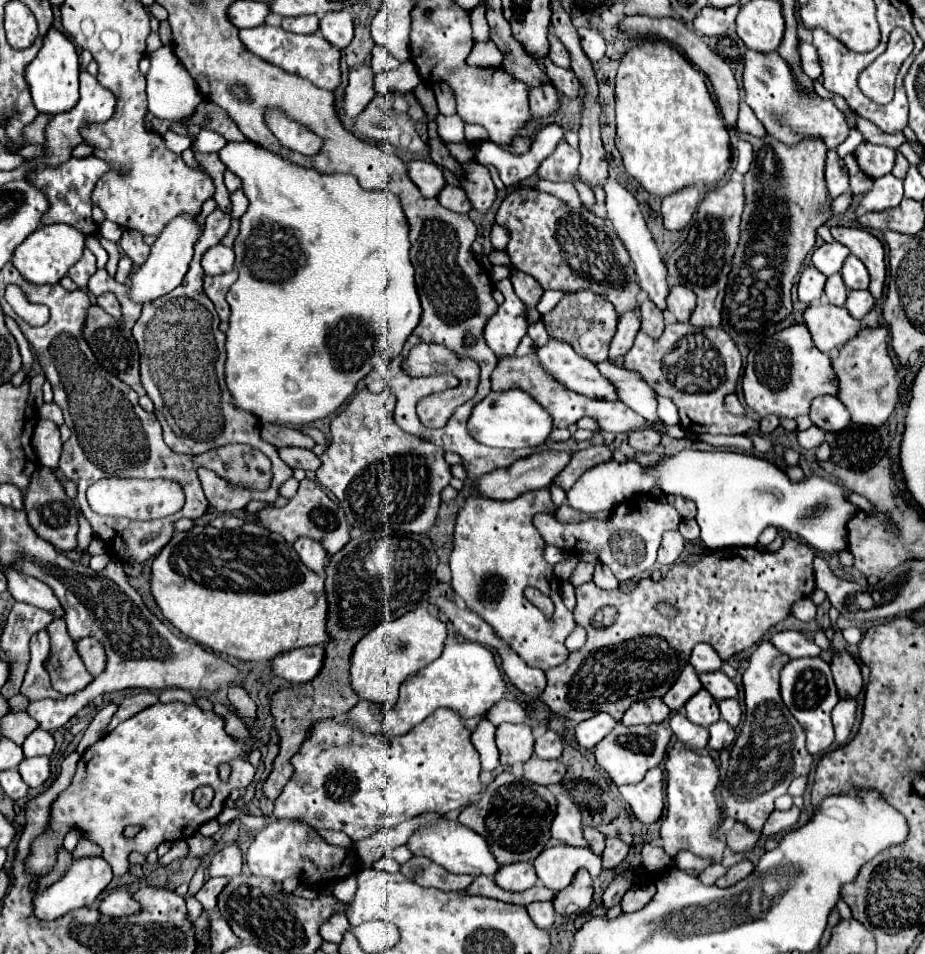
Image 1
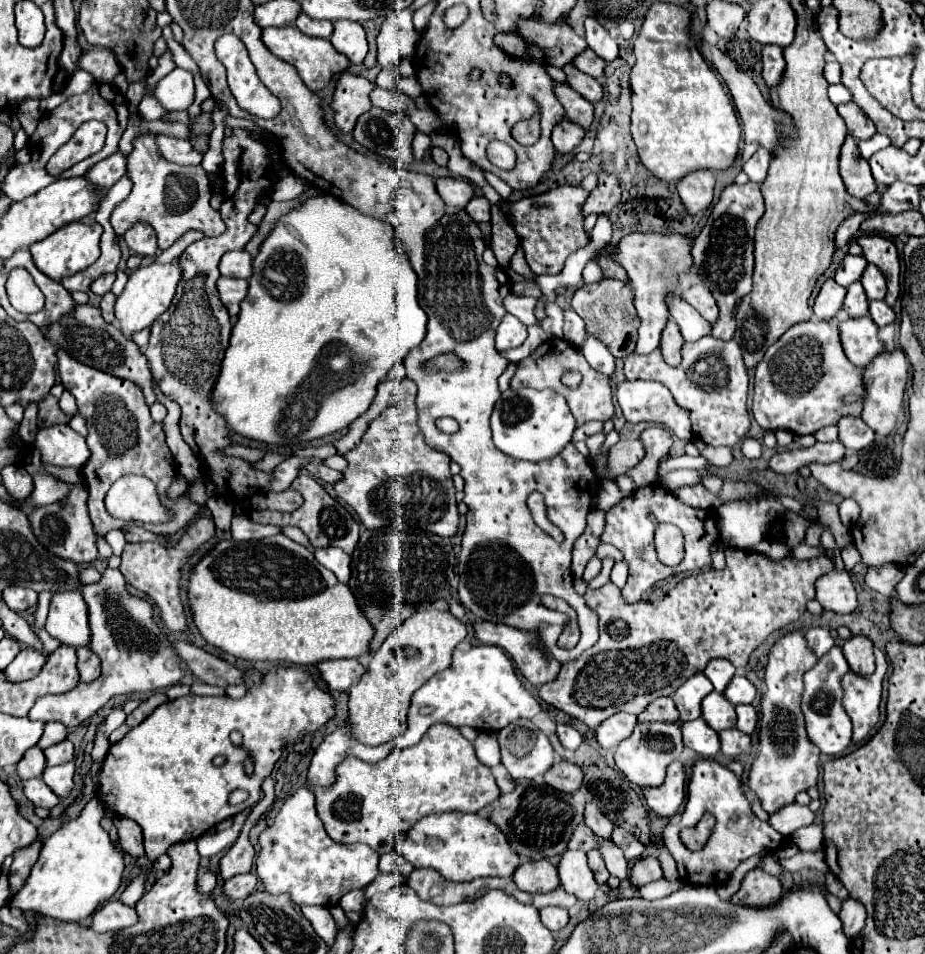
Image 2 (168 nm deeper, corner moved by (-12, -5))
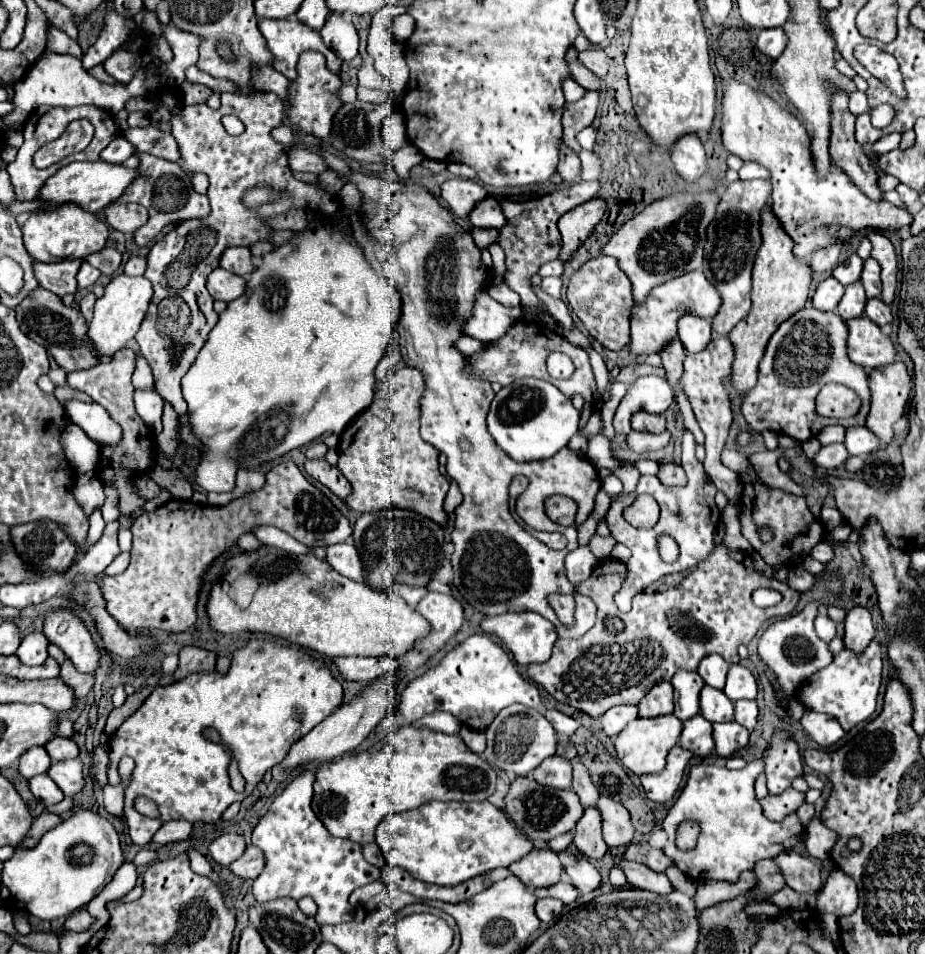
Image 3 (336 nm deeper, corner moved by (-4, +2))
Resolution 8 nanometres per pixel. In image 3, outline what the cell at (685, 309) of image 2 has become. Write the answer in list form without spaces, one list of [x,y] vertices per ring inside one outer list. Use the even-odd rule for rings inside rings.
[[[685,314],[679,318],[679,340],[687,352],[701,352],[711,342],[711,322]]]

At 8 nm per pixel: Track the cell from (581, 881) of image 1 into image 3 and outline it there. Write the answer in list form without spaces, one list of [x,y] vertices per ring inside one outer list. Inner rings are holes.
[[[597,806],[585,810],[575,828],[573,842],[589,858],[601,858],[607,852],[607,844],[601,834],[601,812],[597,810]]]

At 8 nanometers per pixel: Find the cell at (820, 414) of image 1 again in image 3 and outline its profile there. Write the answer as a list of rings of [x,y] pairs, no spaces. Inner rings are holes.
[[[853,426],[853,428],[847,428],[845,446],[851,456],[867,456],[877,452],[881,444],[879,444],[879,438],[865,426]]]

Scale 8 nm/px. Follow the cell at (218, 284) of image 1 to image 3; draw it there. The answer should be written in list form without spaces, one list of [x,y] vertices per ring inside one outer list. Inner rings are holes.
[[[219,266],[209,274],[207,290],[213,296],[213,300],[231,302],[245,292],[245,278],[241,278],[237,274],[231,274],[231,272],[227,272]]]

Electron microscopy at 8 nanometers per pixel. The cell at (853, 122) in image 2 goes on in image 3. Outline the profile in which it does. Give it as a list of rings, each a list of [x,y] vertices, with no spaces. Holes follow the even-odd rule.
[[[853,92],[851,94],[851,100],[849,100],[849,110],[859,116],[863,114],[865,110],[869,110],[869,104],[867,104],[867,96],[863,92]]]

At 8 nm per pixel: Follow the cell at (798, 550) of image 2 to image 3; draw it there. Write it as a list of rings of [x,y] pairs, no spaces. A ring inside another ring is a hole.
[[[821,541],[819,544],[817,544],[817,546],[813,547],[811,556],[813,556],[815,560],[819,560],[819,562],[827,564],[827,562],[831,562],[831,560],[835,558],[835,552],[833,552],[833,546],[831,546],[831,544]]]

